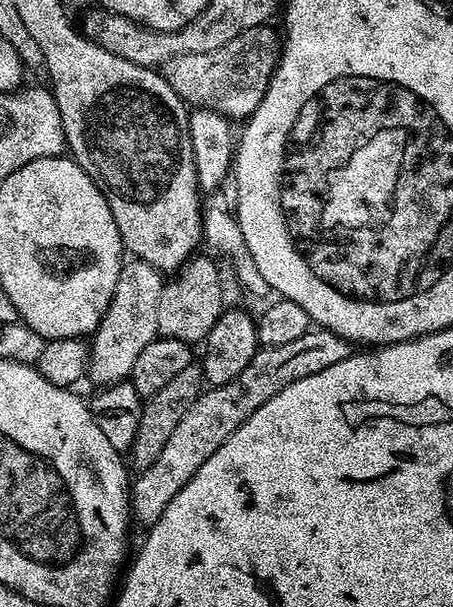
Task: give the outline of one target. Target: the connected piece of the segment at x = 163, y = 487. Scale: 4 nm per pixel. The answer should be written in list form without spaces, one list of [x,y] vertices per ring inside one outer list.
[[[312,327],[301,339],[292,339],[281,347],[260,348],[249,359],[249,367],[244,367],[237,379],[229,379],[229,383],[204,388],[203,393],[185,411],[181,423],[177,423],[173,436],[165,443],[161,455],[157,455],[157,463],[153,467],[142,470],[139,478],[131,481],[131,516],[136,526],[150,527],[161,519],[161,511],[169,507],[169,499],[197,475],[197,467],[261,407],[261,403],[269,403],[277,391],[285,391],[289,383],[297,383],[297,379],[305,379],[305,375],[317,375],[317,371],[325,371],[325,367],[333,367],[333,363],[341,363],[341,359],[351,356],[352,342],[328,329]]]

